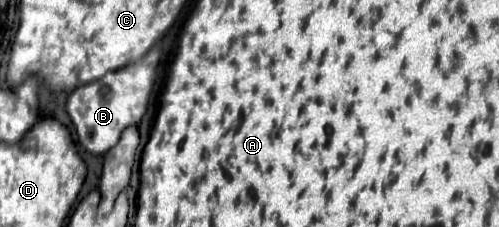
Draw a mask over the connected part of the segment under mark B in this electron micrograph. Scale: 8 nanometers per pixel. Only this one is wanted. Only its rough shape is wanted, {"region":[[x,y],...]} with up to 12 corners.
{"region":[[161,43],[75,89],[65,109],[103,155],[147,111]]}

